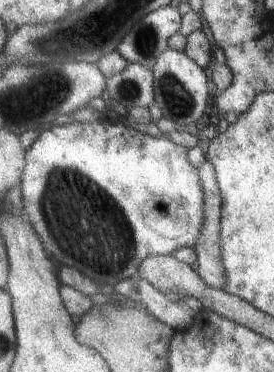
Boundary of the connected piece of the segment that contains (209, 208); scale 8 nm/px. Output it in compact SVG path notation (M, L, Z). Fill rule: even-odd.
M206 159L199 168L205 195L205 225L197 250L198 274L212 288L226 290L228 279L221 247L223 200L217 181L216 167Z

